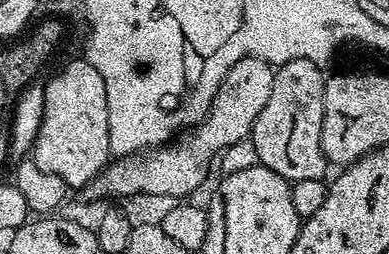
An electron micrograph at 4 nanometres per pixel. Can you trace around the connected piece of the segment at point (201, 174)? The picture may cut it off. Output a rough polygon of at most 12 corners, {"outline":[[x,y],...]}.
{"outline":[[241,57],[192,131],[110,160],[80,200],[188,198],[252,134],[274,66]]}

